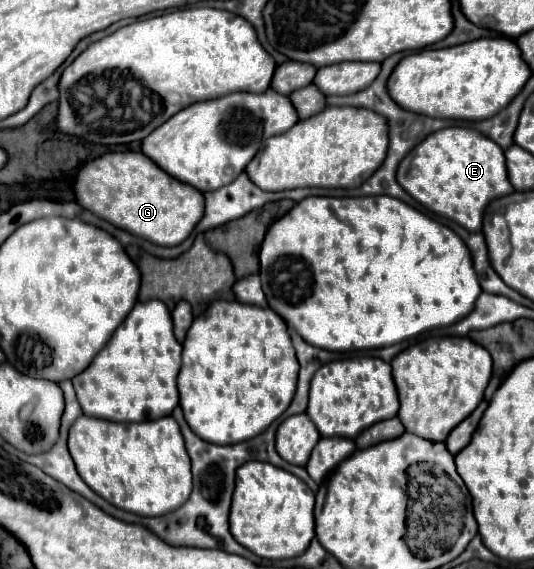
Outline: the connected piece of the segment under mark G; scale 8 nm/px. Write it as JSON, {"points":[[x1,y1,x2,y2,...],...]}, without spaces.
{"points":[[107,152,89,160,77,174,75,196,85,210,159,246,179,246,203,218,203,192,171,178,143,152]]}

